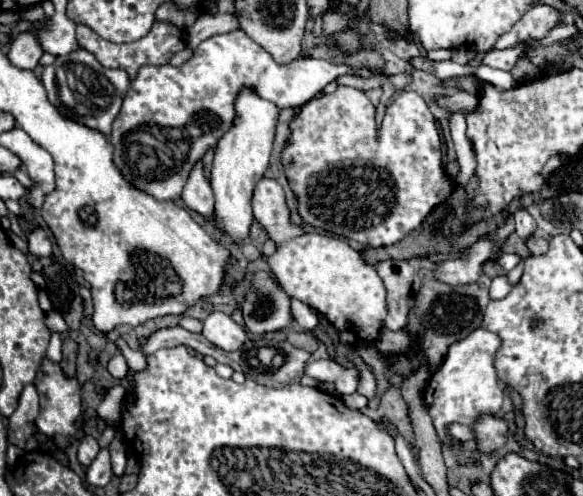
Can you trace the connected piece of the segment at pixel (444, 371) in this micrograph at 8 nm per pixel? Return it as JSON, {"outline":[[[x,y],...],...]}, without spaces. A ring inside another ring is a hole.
{"outline":[[[475,329],[465,339],[453,343],[447,351],[447,361],[433,373],[425,387],[427,413],[433,419],[441,443],[455,445],[457,441],[449,435],[453,423],[473,425],[479,415],[497,415],[503,403],[503,389],[495,373],[495,353],[501,341],[495,333]]]}

